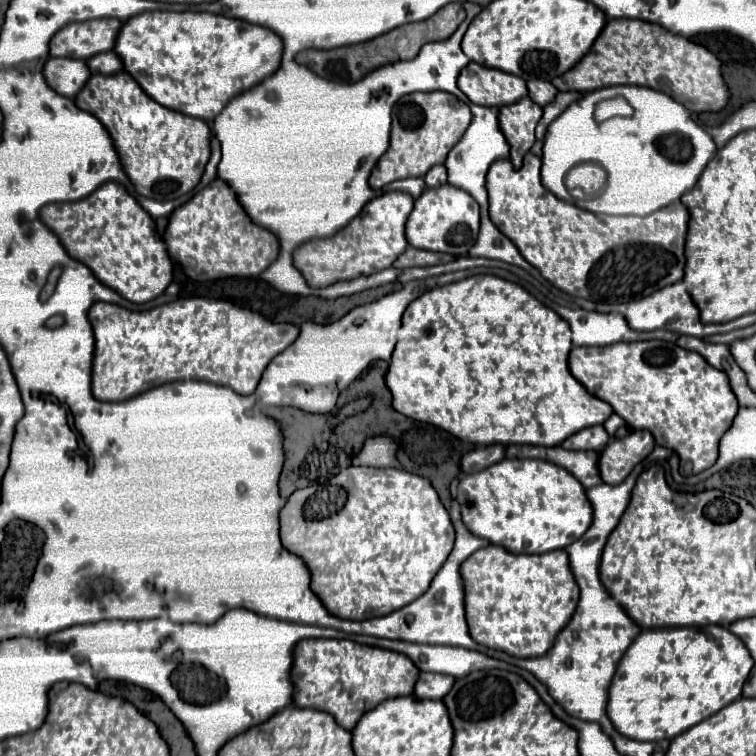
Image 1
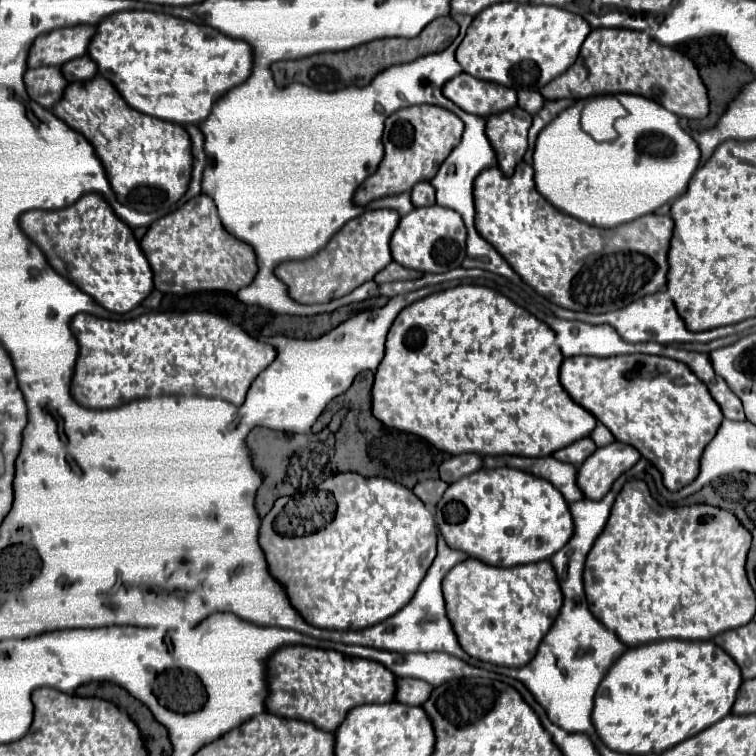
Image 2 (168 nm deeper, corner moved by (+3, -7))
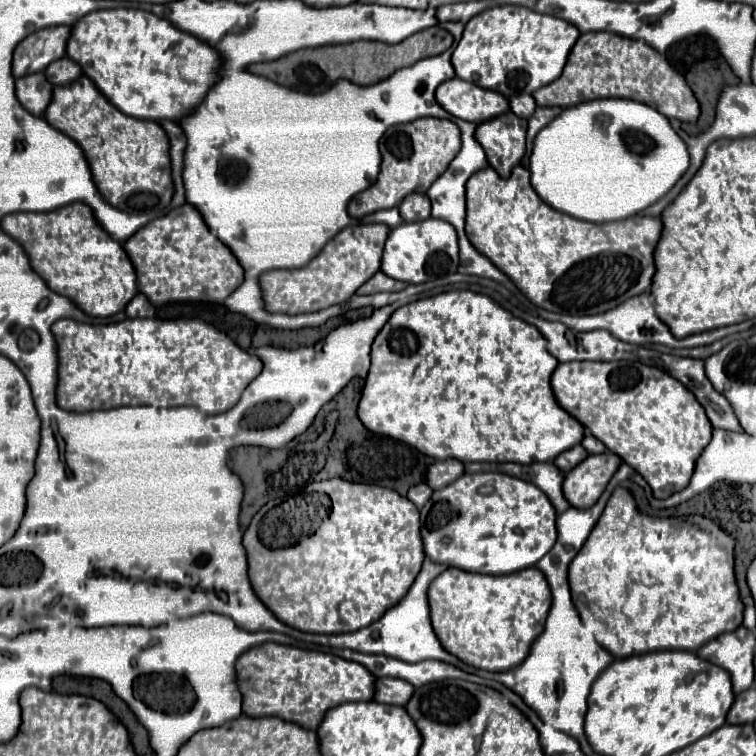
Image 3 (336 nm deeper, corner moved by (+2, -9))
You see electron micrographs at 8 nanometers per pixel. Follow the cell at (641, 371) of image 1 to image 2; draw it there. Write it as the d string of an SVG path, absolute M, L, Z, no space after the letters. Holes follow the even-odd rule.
M617 355L605 359L569 357L563 359L559 381L563 389L569 393L569 397L577 405L587 409L599 423L603 423L617 441L635 447L641 453L641 457L651 461L661 471L663 485L669 491L679 491L697 477L701 453L707 447L707 443L715 437L715 431L723 421L721 409L717 409L705 385L701 385L701 381L693 377L687 365L667 357L657 357L657 355Z

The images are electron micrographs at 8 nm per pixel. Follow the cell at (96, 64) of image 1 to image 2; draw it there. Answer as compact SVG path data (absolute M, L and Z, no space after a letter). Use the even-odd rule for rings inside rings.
M85 55L85 57L77 57L77 59L67 61L65 65L61 65L61 73L63 73L63 77L69 83L73 83L73 81L87 81L89 77L95 77L97 75L97 67Z

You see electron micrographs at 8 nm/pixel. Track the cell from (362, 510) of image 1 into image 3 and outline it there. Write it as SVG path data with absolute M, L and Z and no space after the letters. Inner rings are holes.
M340 477L310 483L298 495L268 501L254 515L250 527L246 529L244 547L248 553L248 575L250 575L250 583L256 591L256 595L274 611L274 615L278 619L282 619L282 623L286 623L294 629L300 629L300 631L308 631L308 633L350 633L350 631L358 631L362 627L368 627L370 623L378 621L390 607L394 607L406 595L406 591L412 587L412 583L418 577L418 571L422 569L422 563L426 559L426 555L422 551L418 509L410 499L398 495L394 489L386 489L380 485L368 485L368 483L352 483L352 481L346 481Z

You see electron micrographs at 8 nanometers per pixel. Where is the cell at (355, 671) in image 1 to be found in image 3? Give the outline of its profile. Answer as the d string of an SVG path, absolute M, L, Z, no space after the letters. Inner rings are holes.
M264 643L246 651L238 659L238 687L244 697L244 715L280 717L306 729L318 729L326 711L344 701L370 701L374 697L374 677L360 663L340 659L330 653L306 651L292 645Z

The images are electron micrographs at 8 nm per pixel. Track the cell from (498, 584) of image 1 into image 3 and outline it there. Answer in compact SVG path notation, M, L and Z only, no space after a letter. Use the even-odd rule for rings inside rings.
M456 567L440 573L428 591L434 631L446 651L464 663L486 671L510 671L526 659L532 643L544 631L552 605L550 587L538 567L514 575L474 575Z

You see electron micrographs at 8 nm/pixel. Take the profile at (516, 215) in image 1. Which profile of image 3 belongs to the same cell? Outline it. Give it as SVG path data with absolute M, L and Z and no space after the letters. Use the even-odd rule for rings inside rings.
M522 165L514 167L508 179L502 179L492 167L474 173L466 183L466 235L482 255L486 255L514 285L538 307L568 313L596 315L610 311L626 299L650 289L656 273L654 251L662 235L658 217L634 215L618 223L586 223L546 205L530 185L530 171Z

